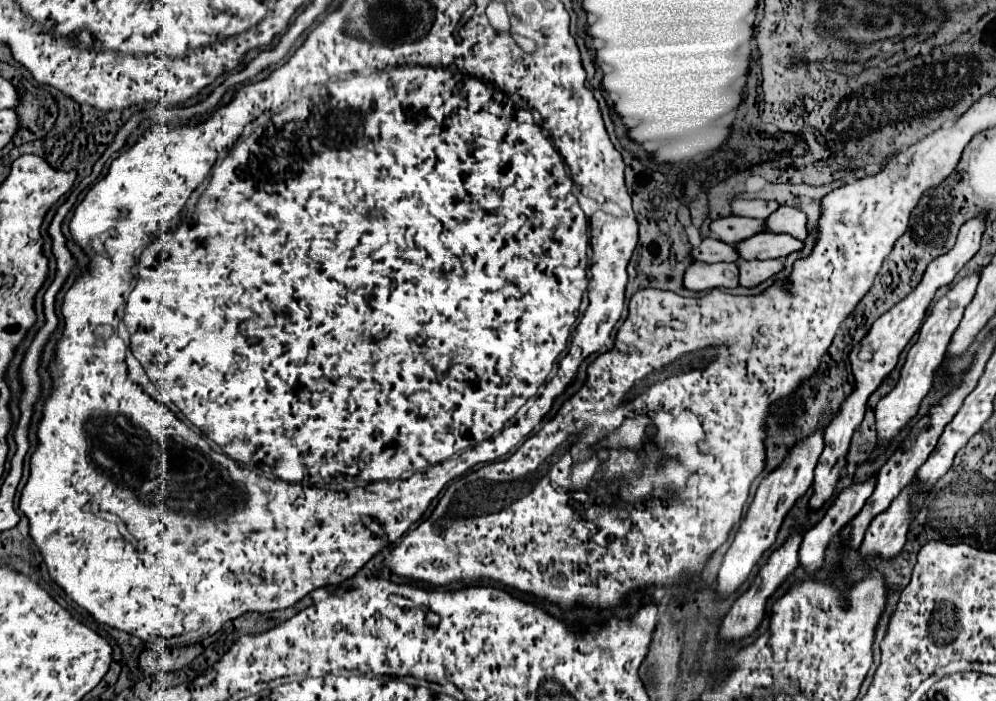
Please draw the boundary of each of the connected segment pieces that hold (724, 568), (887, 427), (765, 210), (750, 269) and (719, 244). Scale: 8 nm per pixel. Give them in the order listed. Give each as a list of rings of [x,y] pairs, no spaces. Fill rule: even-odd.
[[[817,429],[815,433],[811,433],[811,437],[803,437],[803,441],[797,441],[791,447],[791,453],[787,453],[785,461],[759,483],[755,499],[749,505],[747,515],[735,533],[735,541],[731,543],[727,555],[723,559],[723,565],[721,565],[721,571],[717,577],[717,591],[721,595],[733,593],[741,583],[745,583],[751,569],[761,559],[763,551],[767,551],[773,545],[783,517],[793,507],[793,503],[811,487],[813,469],[817,465],[821,451],[823,451],[823,429]]]
[[[971,273],[967,277],[963,277],[955,287],[951,287],[931,309],[929,317],[925,317],[921,329],[919,329],[919,341],[911,347],[909,355],[907,355],[907,361],[901,369],[901,379],[897,383],[897,387],[879,401],[877,409],[875,409],[875,417],[877,417],[877,437],[879,437],[879,443],[877,443],[877,449],[875,453],[871,453],[871,457],[877,457],[879,453],[883,453],[891,441],[893,435],[897,435],[907,423],[909,419],[917,413],[919,409],[919,403],[921,399],[929,393],[931,385],[933,385],[933,375],[935,375],[935,369],[941,365],[943,361],[943,353],[947,351],[947,345],[951,343],[951,337],[955,333],[955,329],[959,327],[961,323],[961,317],[963,317],[963,311],[965,307],[971,303],[973,295],[975,295],[975,289],[977,289],[977,283],[979,283],[979,273]]]
[[[733,199],[731,207],[733,207],[733,215],[755,217],[755,219],[763,219],[765,221],[781,205],[777,201],[745,201],[745,199]]]
[[[769,259],[769,261],[741,261],[739,273],[741,273],[741,285],[743,287],[757,287],[759,283],[767,281],[769,277],[777,275],[785,267],[783,259]]]
[[[703,239],[703,243],[699,247],[695,247],[691,251],[695,261],[703,261],[703,263],[719,263],[719,261],[739,261],[739,253],[733,245],[727,245],[719,239]]]

